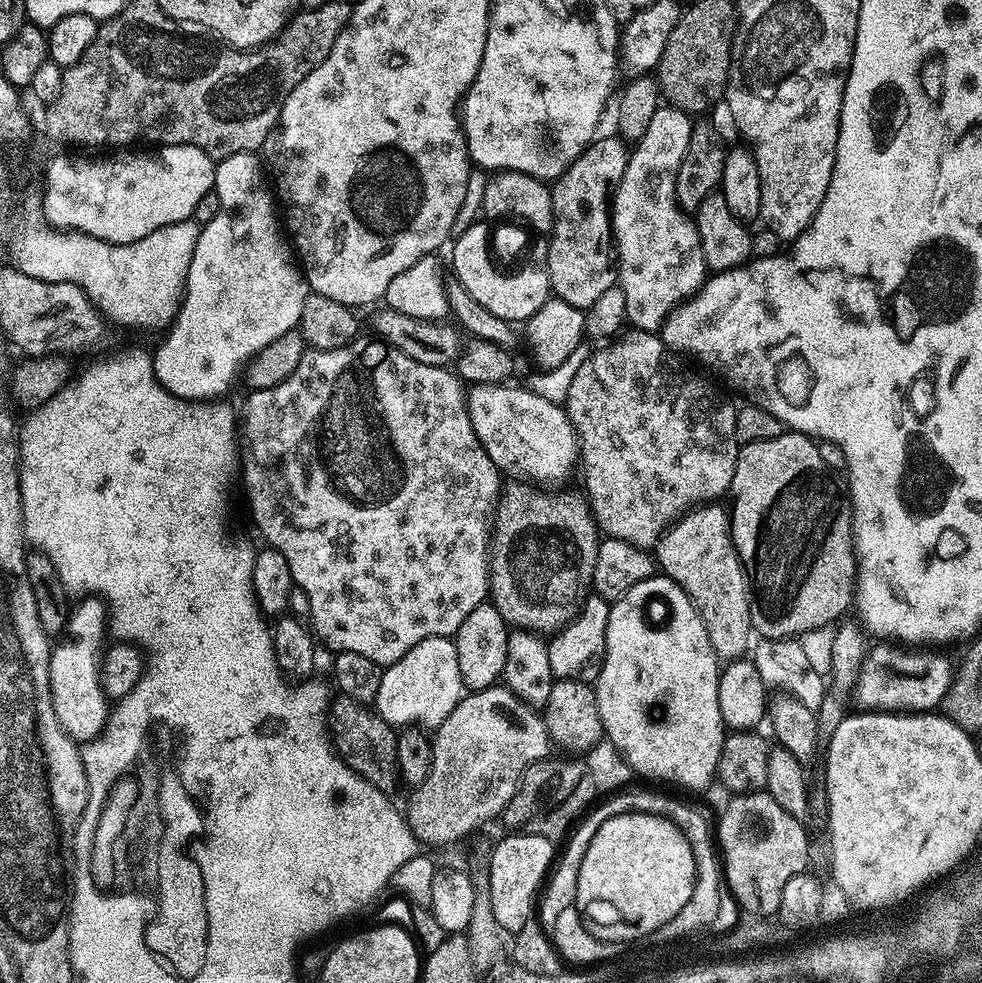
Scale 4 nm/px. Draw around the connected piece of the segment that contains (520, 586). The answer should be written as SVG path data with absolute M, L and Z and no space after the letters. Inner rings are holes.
M514 482L518 484L503 485L496 501L496 507L490 521L490 535L488 538L488 591L490 603L502 614L504 621L513 629L534 632L537 634L555 634L565 628L576 615L580 613L580 607L584 605L584 599L590 594L592 587L592 575L594 574L594 562L598 558L598 546L602 539L596 526L596 520L592 517L592 508L587 499L579 491L576 492L543 492L543 487L533 486L528 482Z

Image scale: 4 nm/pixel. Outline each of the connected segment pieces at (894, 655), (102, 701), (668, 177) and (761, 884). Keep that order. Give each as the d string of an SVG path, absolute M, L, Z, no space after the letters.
M876 642L873 648L871 645L870 651L865 655L863 662L860 663L860 669L856 672L854 704L857 704L857 709L865 712L893 714L928 714L939 709L943 705L944 695L952 681L954 664L953 661L948 661L946 657L939 656L936 652L939 651L905 650L903 647L893 646L888 642Z
M84 598L80 605L71 609L68 617L66 637L61 639L60 645L51 649L48 657L48 677L52 687L52 701L54 702L54 714L62 726L62 730L68 737L77 742L87 742L95 736L100 735L104 724L108 720L110 711L109 701L106 699L103 690L100 688L100 661L102 659L102 645L106 636L106 606L101 599Z
M660 106L647 127L646 134L631 149L628 165L610 200L614 251L618 265L618 287L626 294L627 323L642 332L659 333L669 313L681 301L693 296L706 279L702 246L696 221L676 200L678 166L688 153L693 117L681 108Z
M766 790L747 791L736 794L724 808L718 824L718 852L722 857L722 871L730 895L736 899L737 905L756 916L775 917L780 911L782 890L786 890L786 882L798 873L805 871L810 864L808 852L808 836L810 832L801 821L796 820Z

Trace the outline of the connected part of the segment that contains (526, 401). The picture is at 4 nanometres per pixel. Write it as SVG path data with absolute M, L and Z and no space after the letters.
M504 382L473 384L467 389L468 413L470 422L474 426L474 434L478 434L486 454L490 454L490 458L501 473L514 472L518 475L515 477L527 478L532 482L562 479L572 467L577 467L578 464L578 437L567 411L554 402L546 402L546 398L534 394L527 386L507 388L508 386Z

